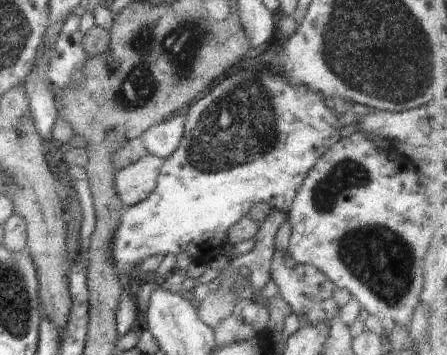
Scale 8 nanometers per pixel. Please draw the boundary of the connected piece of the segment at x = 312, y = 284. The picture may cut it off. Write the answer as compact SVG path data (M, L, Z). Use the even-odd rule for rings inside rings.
M278 252L274 255L271 263L271 279L279 287L279 293L288 302L291 310L295 313L302 324L325 323L330 325L331 319L339 315L338 304L332 298L332 291L335 285L314 265L297 263L293 268L284 265L284 255L286 252Z

